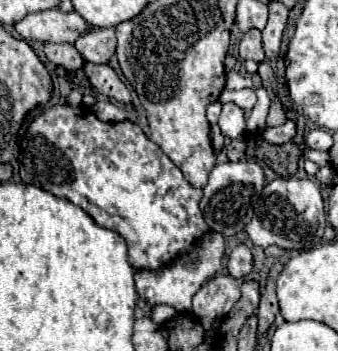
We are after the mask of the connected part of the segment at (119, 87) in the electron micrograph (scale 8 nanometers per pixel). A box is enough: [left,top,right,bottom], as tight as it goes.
[83,63,131,103]

